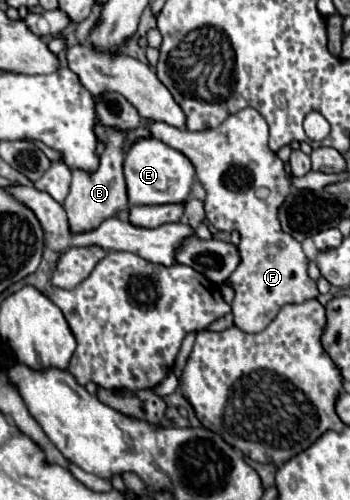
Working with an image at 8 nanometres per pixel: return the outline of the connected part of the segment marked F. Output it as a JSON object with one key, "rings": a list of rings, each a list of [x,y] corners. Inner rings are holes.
{"rings":[[[245,108],[229,116],[221,126],[203,132],[181,130],[155,120],[147,120],[145,128],[153,138],[183,152],[195,166],[197,180],[207,190],[207,222],[217,230],[237,230],[241,234],[241,242],[237,246],[241,262],[227,280],[227,284],[235,290],[231,308],[237,328],[243,332],[261,332],[275,320],[277,312],[285,304],[301,304],[319,296],[317,282],[307,274],[309,260],[301,242],[287,232],[281,232],[277,212],[293,184],[285,164],[267,144],[267,122],[257,110]],[[259,190],[265,190],[263,198],[259,198]]]}

